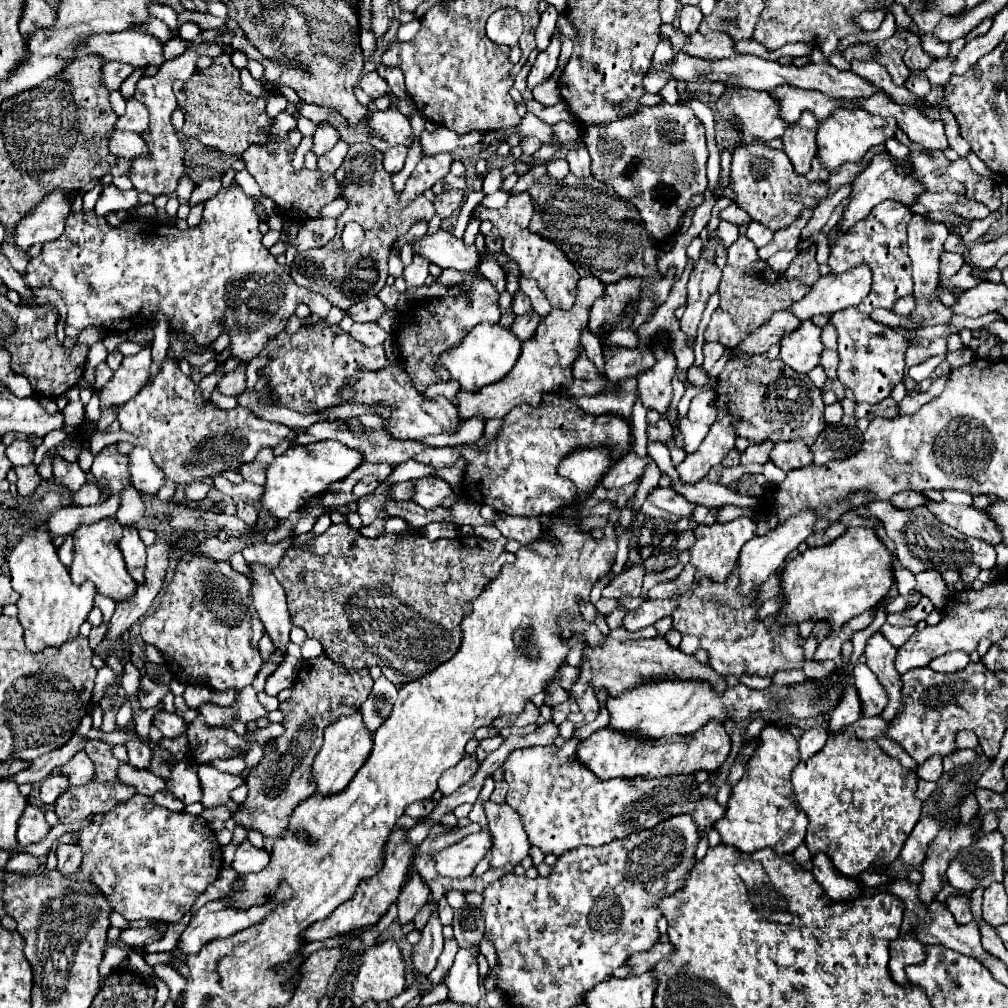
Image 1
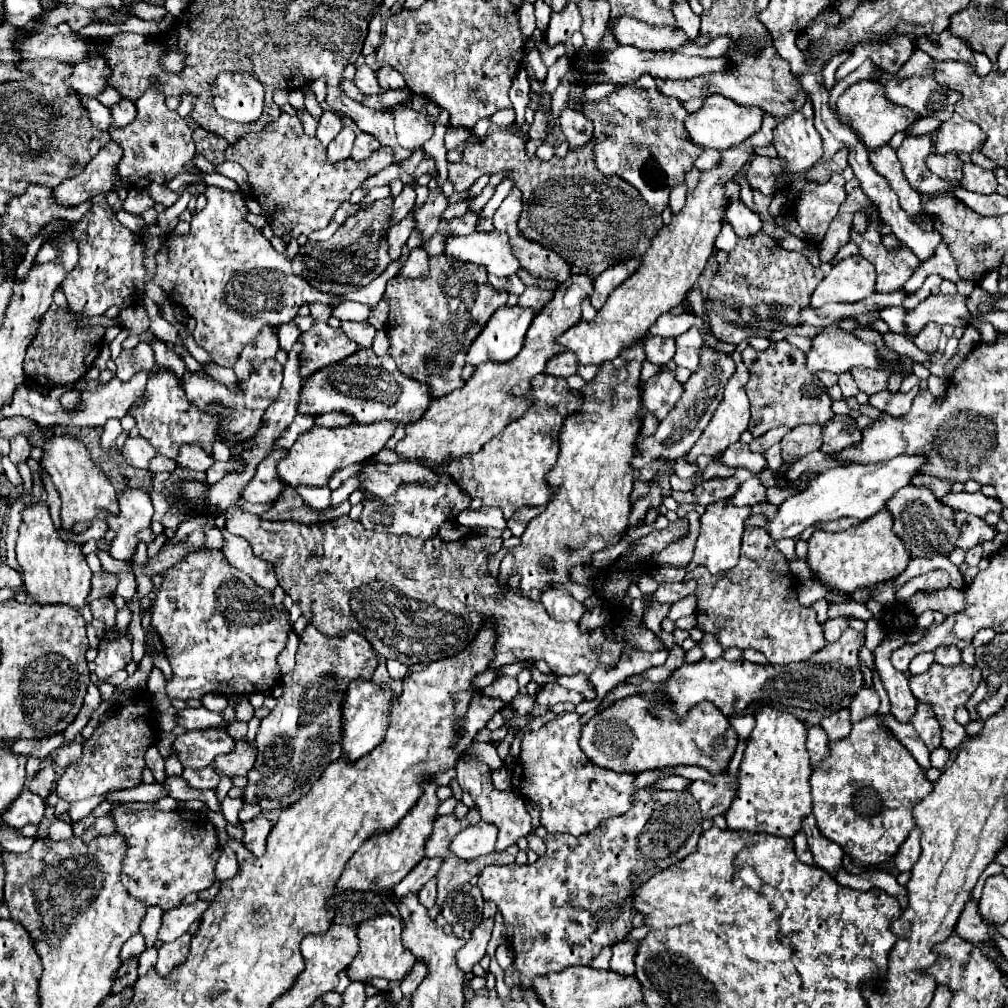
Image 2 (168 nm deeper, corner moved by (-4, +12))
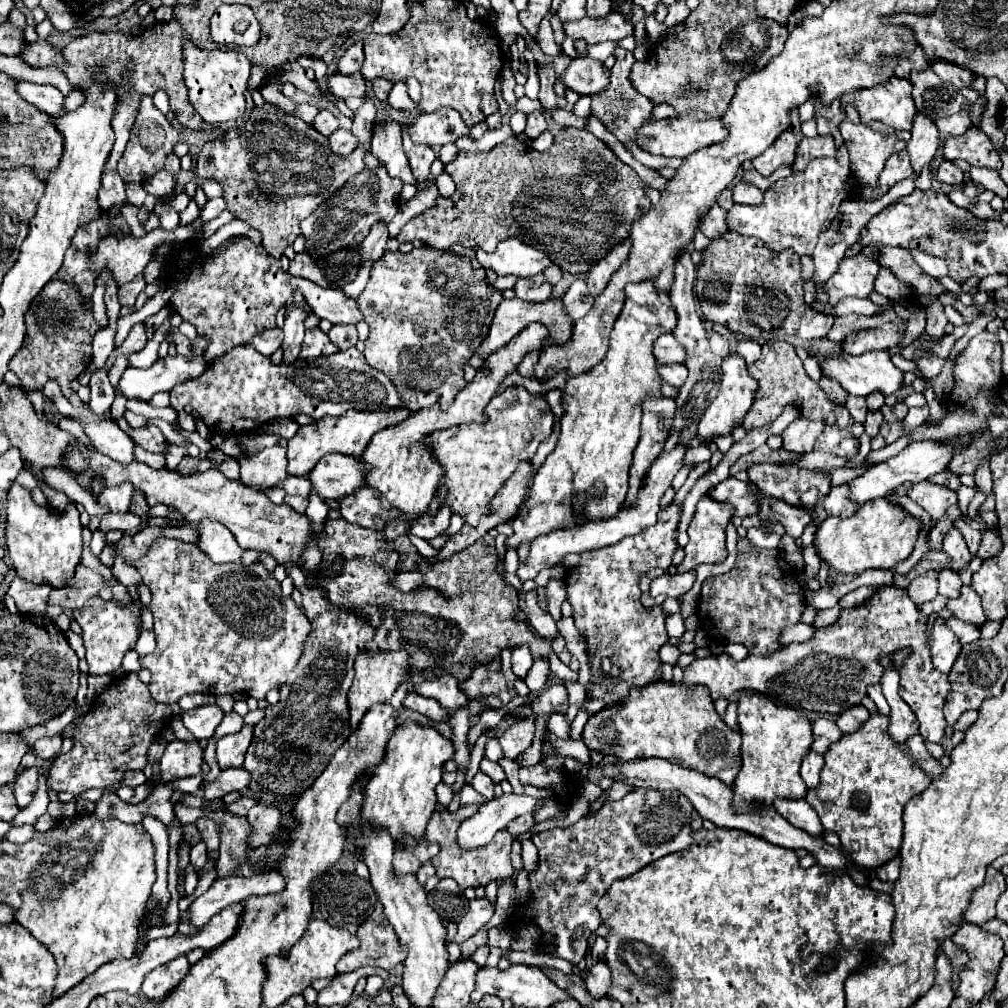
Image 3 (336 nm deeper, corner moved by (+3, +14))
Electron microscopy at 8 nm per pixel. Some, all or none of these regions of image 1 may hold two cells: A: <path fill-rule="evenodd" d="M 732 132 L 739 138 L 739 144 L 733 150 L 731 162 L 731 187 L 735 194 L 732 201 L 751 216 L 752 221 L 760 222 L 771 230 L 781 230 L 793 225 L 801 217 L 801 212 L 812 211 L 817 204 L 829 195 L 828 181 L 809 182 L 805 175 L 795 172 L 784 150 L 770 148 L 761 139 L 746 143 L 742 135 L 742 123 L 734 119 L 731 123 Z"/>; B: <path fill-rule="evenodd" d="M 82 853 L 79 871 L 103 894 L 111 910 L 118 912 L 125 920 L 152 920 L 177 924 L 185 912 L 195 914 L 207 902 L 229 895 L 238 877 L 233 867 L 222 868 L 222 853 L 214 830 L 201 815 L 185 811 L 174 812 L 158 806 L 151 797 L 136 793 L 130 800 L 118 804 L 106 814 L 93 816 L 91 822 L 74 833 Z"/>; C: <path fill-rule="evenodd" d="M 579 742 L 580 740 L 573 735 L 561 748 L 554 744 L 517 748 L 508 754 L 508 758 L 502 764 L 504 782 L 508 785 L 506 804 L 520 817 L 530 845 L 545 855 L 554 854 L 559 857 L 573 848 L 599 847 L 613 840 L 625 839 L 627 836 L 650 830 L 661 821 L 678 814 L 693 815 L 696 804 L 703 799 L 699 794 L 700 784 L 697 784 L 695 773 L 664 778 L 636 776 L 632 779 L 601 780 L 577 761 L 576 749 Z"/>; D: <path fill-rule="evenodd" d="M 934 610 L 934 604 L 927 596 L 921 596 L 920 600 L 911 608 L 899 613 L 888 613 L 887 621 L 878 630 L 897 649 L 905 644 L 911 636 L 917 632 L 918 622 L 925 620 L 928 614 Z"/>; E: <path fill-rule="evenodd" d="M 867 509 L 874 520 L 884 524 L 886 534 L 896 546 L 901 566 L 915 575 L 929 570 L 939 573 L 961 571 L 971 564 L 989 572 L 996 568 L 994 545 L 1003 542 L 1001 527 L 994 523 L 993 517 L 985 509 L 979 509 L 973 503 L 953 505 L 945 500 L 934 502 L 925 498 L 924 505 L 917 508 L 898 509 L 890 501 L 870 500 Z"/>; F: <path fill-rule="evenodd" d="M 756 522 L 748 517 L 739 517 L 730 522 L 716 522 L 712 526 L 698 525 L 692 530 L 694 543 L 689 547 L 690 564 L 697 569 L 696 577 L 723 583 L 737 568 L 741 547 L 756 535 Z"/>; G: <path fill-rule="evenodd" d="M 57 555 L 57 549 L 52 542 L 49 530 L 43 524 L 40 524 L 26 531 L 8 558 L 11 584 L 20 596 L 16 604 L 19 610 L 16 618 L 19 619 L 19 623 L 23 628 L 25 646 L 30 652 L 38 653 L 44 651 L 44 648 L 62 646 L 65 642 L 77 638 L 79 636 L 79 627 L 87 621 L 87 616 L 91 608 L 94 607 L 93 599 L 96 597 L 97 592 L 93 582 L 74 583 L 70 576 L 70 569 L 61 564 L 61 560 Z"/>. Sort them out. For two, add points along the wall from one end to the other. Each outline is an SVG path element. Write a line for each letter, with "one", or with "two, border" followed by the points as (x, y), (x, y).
A: one
B: two, border (222, 868), (219, 875), (193, 902), (191, 908)
C: one
D: two, border (886, 622), (896, 626), (912, 625), (914, 623), (916, 625)
E: two, border (923, 505), (942, 523), (955, 527), (967, 535), (981, 538), (993, 545)
F: one
G: one

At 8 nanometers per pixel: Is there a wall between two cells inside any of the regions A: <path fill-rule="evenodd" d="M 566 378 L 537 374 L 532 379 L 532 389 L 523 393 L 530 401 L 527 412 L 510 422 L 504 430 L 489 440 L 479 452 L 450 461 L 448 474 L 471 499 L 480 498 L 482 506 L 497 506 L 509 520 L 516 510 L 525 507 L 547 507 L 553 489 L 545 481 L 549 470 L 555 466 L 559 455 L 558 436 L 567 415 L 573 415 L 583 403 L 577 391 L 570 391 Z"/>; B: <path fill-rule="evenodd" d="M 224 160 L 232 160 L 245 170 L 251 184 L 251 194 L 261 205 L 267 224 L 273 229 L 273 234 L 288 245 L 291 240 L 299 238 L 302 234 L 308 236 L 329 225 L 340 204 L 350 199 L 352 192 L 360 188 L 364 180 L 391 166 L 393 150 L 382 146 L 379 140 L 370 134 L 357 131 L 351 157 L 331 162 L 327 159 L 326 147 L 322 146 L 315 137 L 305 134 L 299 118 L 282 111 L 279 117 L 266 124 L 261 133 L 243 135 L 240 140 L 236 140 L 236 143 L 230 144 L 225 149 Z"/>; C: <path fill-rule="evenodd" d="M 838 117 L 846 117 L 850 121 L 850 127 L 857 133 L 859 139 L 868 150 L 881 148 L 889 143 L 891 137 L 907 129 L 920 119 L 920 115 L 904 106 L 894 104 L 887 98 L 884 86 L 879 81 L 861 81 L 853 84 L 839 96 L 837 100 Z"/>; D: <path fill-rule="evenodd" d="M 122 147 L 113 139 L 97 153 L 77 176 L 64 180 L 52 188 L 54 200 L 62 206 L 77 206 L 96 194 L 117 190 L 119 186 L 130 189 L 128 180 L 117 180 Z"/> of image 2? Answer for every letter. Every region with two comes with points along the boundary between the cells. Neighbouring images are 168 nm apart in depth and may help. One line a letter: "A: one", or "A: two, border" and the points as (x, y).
A: one
B: two, border (381, 147), (378, 147), (367, 157), (360, 160), (350, 158)
C: one
D: one

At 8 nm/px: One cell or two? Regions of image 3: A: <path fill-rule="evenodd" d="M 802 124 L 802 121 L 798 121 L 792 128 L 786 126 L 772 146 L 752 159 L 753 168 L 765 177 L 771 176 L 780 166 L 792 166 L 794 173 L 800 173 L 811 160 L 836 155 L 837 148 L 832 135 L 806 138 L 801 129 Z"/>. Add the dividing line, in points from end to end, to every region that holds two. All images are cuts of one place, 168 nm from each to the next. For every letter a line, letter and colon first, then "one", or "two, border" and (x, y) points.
A: two, border (805, 137), (797, 145), (796, 158), (792, 165)

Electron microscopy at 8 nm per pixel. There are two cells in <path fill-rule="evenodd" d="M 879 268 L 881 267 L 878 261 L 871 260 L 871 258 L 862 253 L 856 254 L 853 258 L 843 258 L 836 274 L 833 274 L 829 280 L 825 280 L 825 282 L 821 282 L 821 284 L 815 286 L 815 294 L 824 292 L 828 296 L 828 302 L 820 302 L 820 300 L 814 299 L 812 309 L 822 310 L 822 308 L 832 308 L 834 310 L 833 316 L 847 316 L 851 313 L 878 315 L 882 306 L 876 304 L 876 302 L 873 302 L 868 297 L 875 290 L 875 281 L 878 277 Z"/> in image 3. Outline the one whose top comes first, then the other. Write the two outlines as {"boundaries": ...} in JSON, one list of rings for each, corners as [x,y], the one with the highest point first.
{"boundaries":[[[[862,253],[856,254],[853,258],[843,258],[836,274],[815,286],[815,294],[824,292],[828,296],[828,302],[814,299],[812,309],[834,309],[838,302],[848,297],[868,298],[875,290],[879,268],[881,267],[878,261],[871,260]]],[[[848,297],[838,302],[837,306],[833,309],[833,316],[847,316],[851,313],[878,315],[882,306],[876,304],[870,298],[859,299]]]]}

